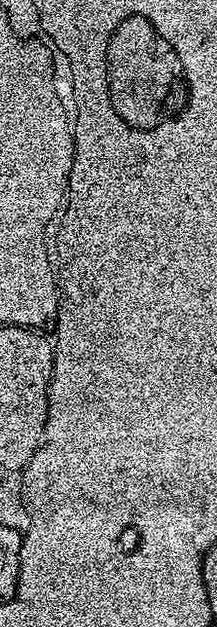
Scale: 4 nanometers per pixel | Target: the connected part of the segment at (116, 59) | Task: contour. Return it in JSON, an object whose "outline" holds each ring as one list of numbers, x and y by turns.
{"outline":[[130,16,123,18,114,27,114,33,110,43,104,46,104,64,100,70,107,90,107,98,113,105,114,112,121,119,130,119,137,125,154,125,157,123,169,124,177,119,184,102,191,96,188,90,186,78,187,68,183,66,182,55,177,55,179,50,175,43,167,39,159,27,155,26,154,20,143,16]]}

